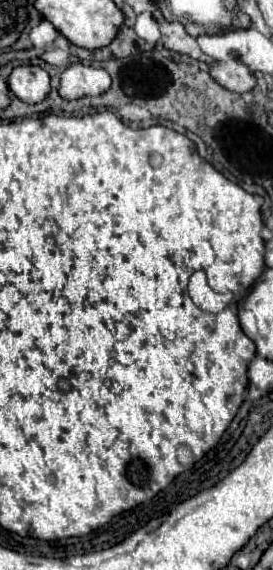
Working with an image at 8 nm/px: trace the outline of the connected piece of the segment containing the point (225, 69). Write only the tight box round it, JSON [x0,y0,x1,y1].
[210,60,256,94]

